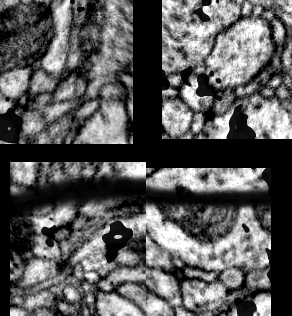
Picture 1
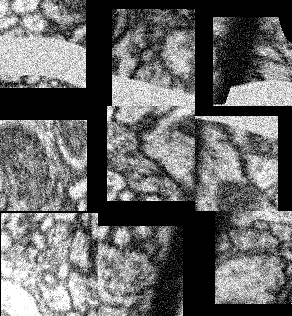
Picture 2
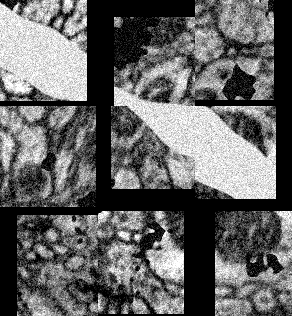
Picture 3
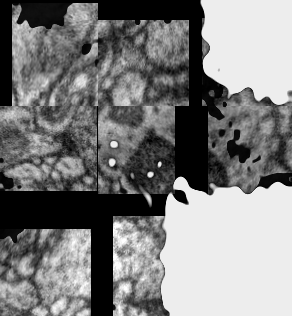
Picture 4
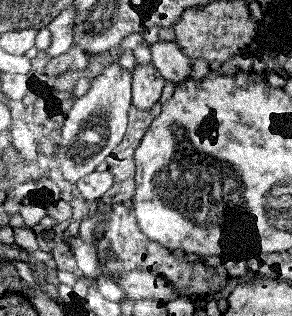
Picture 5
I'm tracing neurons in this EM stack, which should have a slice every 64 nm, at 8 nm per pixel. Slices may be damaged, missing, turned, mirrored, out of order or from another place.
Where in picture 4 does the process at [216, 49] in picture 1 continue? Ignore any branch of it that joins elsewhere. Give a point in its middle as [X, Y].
[177, 29]

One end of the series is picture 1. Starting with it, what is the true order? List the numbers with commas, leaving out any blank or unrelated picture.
1, 5, 3, 2, 4

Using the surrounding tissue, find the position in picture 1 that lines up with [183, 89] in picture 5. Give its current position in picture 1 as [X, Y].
[212, 123]

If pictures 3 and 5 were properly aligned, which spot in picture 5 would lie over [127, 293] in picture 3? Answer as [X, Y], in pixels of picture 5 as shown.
[125, 273]

